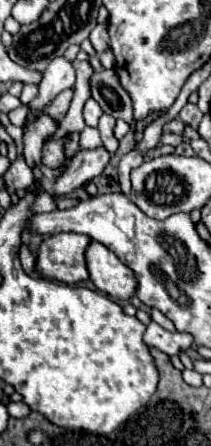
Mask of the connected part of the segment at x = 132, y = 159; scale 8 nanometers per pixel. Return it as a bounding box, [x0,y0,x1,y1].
[119,148,145,194]

